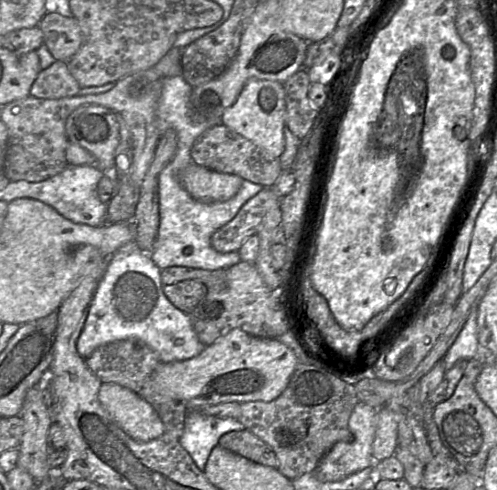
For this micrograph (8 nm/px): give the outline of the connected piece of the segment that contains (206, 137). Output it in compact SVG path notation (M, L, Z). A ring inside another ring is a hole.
M222 122L211 126L198 138L191 150L191 157L199 166L219 173L236 175L264 187L274 187L282 172L279 159L271 158L256 144Z

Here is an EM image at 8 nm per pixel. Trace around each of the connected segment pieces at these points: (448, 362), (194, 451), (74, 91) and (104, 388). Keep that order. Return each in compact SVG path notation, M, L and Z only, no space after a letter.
M476 307L471 311L456 340L444 355L442 362L446 370L459 361L468 361L479 356L477 314Z
M200 409L190 410L179 442L189 453L196 466L204 472L209 455L219 445L220 438L245 426L237 419L205 415Z
M56 61L41 70L33 83L30 96L43 99L60 99L77 96L81 86L69 71L68 62Z
M102 383L98 397L114 421L136 441L147 442L166 432L155 408L136 392L119 384Z

